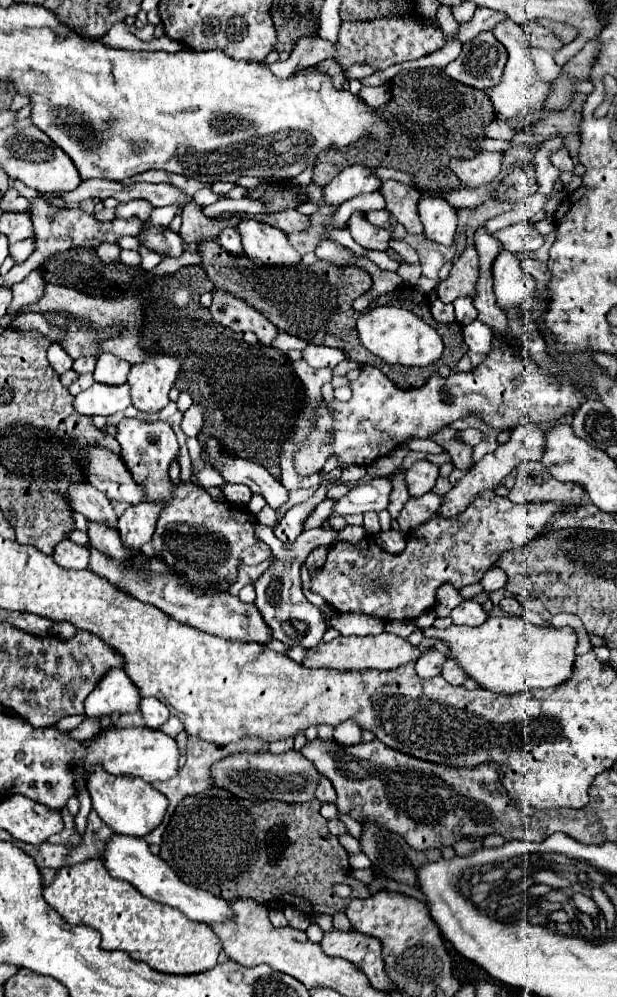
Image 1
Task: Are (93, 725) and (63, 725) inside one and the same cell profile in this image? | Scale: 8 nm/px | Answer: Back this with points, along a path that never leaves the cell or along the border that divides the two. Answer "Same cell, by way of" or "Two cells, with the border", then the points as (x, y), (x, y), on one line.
Two cells, with the border (67, 733), (75, 730), (86, 717)

